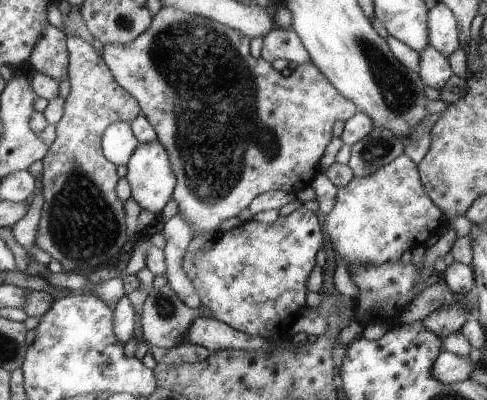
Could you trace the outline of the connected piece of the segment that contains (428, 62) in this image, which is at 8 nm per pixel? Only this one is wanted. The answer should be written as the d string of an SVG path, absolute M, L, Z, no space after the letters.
M433 46L427 47L425 51L421 52L418 74L427 86L438 91L442 90L447 80L454 75L447 56L443 56L441 51L435 50Z

